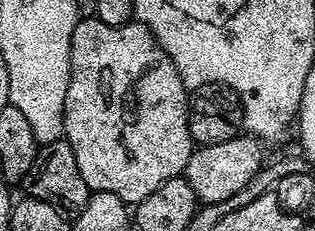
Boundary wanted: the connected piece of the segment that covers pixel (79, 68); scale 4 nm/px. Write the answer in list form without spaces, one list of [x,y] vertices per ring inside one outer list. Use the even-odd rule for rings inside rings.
[[[94,17],[80,18],[79,24],[73,29],[73,41],[71,42],[71,80],[69,89],[65,93],[65,125],[63,133],[67,144],[73,149],[73,157],[77,157],[77,169],[81,169],[81,177],[85,177],[85,185],[92,193],[104,191],[105,193],[117,193],[121,201],[128,205],[134,205],[145,201],[153,189],[161,189],[165,181],[178,179],[186,172],[187,162],[193,150],[191,134],[189,133],[189,121],[187,120],[187,104],[189,102],[189,88],[181,81],[177,69],[171,63],[169,53],[161,49],[159,42],[153,37],[148,27],[144,27],[138,21],[132,21],[114,27],[105,25],[105,21]]]

